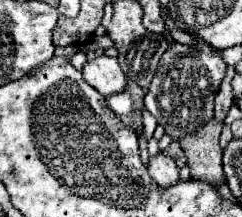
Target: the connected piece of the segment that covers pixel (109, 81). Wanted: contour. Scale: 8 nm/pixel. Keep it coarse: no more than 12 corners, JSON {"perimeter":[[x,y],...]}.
{"perimeter":[[98,56],[82,76],[102,96],[124,92],[118,60]]}

